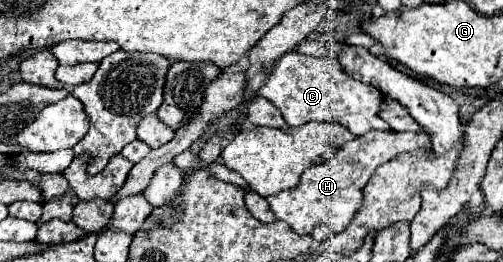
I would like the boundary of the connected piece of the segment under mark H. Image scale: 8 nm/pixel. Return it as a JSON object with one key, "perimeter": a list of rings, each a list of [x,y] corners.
{"perimeter":[[[370,131],[346,143],[334,157],[322,161],[320,165],[308,167],[302,173],[298,187],[270,195],[266,197],[266,201],[270,203],[270,209],[274,211],[274,215],[286,221],[298,235],[310,235],[316,225],[328,225],[332,233],[338,233],[354,219],[358,205],[362,205],[362,189],[368,183],[374,169],[380,163],[394,159],[398,153],[414,151],[414,149],[430,149],[428,133]]]}

